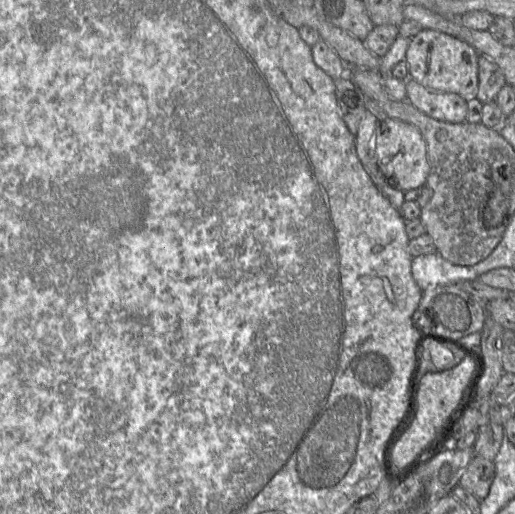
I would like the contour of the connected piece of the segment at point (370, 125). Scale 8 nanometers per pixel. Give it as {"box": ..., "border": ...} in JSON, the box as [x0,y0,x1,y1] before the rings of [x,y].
{"box":[355,109,405,211],"border":[[[366,109],[366,112],[364,113],[363,117],[360,120],[357,134],[355,135],[356,153],[364,170],[369,175],[374,185],[390,201],[392,206],[396,210],[400,211],[402,204],[405,202],[405,199],[404,199],[405,192],[402,190],[392,189],[387,184],[387,179],[389,178],[386,178],[386,181],[385,181],[383,172],[377,164],[377,154],[375,152],[376,126],[377,126],[377,118]]]}

